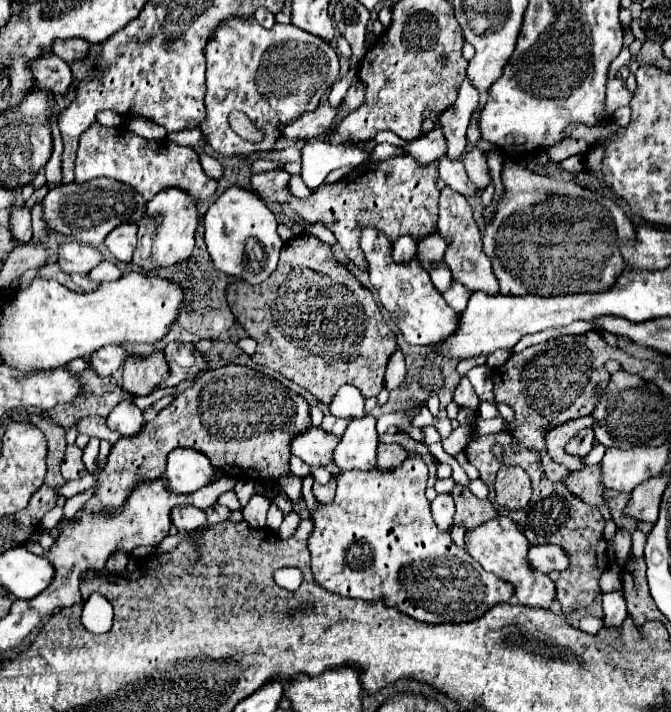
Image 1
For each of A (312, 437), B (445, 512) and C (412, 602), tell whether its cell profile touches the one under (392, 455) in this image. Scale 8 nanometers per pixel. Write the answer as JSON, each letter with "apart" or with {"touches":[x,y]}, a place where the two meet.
{"A":"apart","B":"apart","C":{"touches":[392,467]}}

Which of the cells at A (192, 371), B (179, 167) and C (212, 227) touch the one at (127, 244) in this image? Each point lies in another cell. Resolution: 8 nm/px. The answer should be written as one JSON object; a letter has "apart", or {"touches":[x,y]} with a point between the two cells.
{"A":"apart","B":"apart","C":"apart"}

